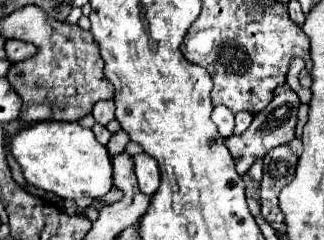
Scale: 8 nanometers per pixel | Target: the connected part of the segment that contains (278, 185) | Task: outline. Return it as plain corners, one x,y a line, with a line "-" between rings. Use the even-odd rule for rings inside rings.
281,145
263,157
263,181
261,181
261,213
269,223
283,223
283,213
277,203
279,191
293,179
297,155
289,145

